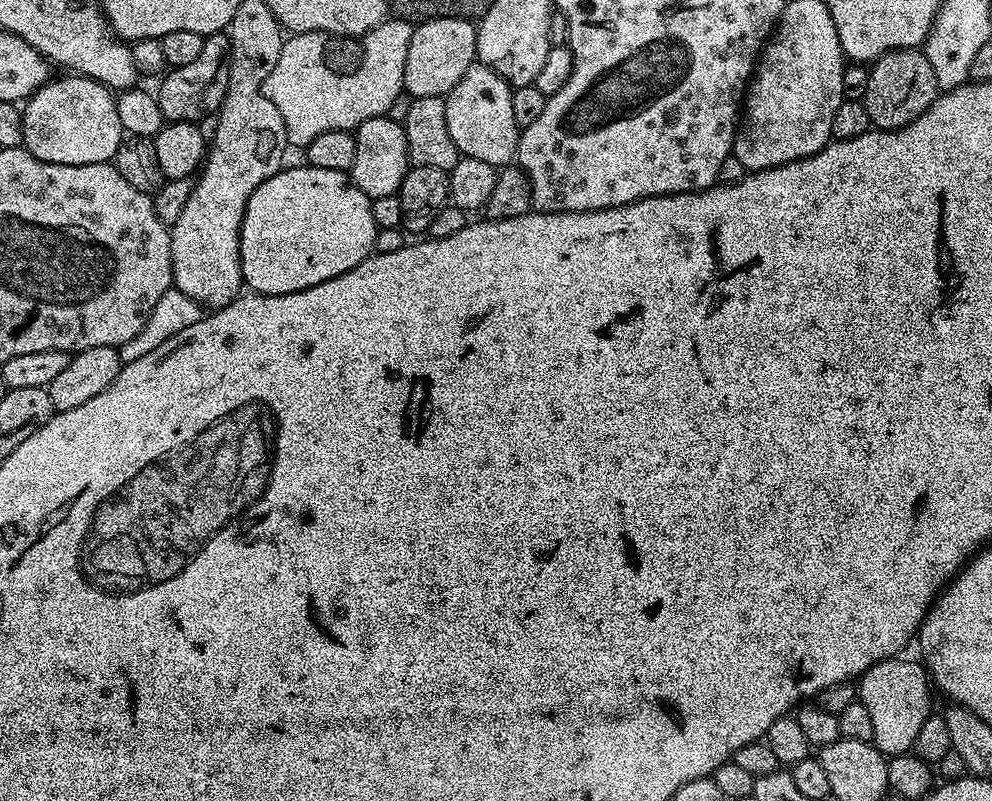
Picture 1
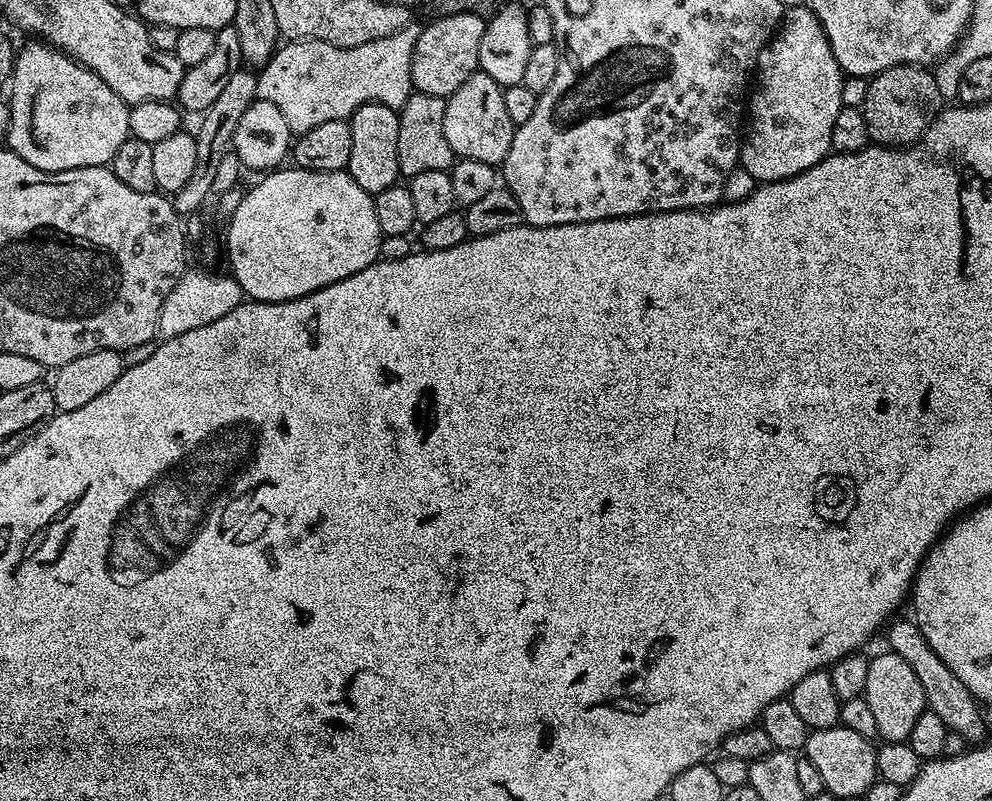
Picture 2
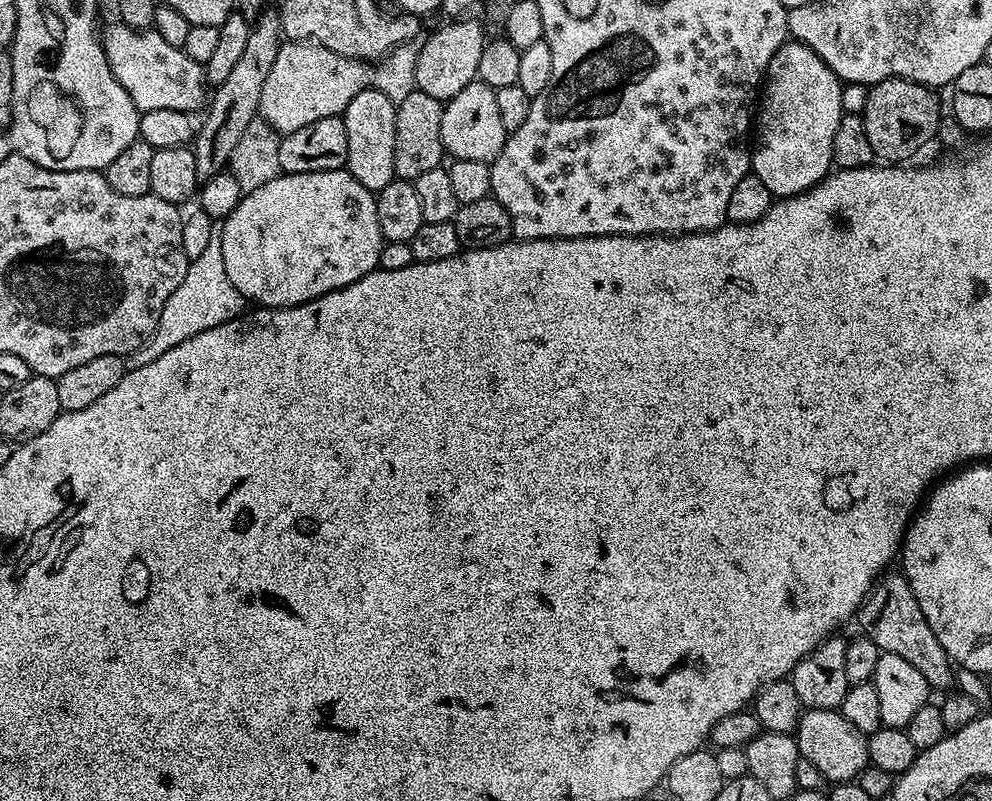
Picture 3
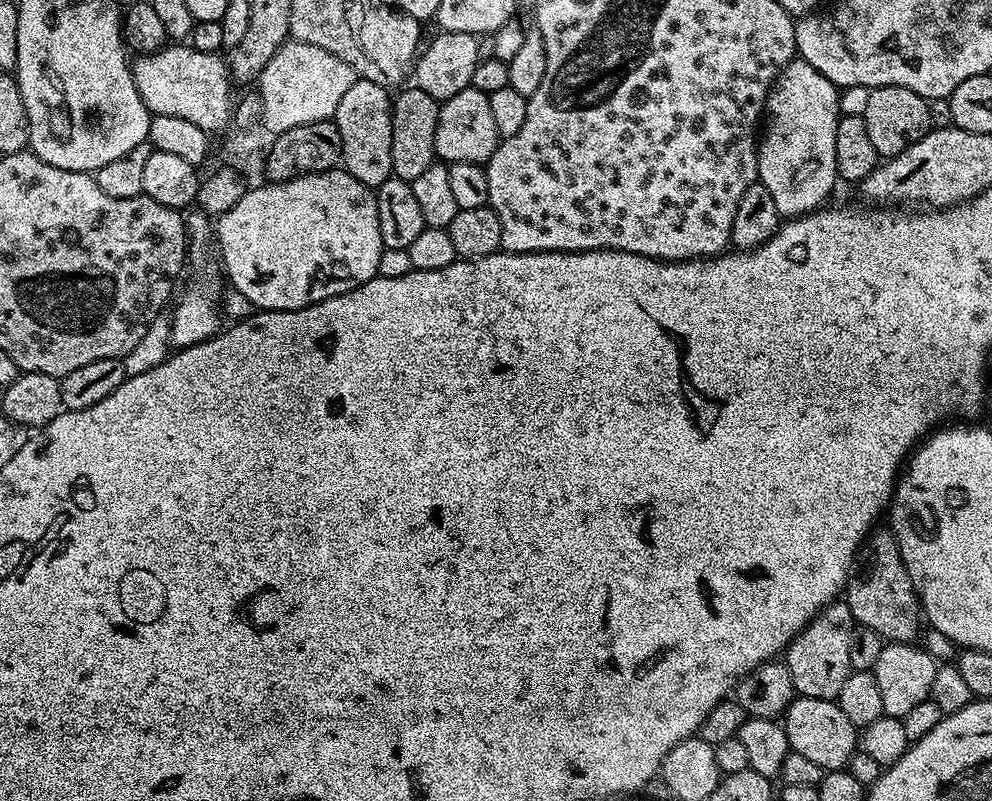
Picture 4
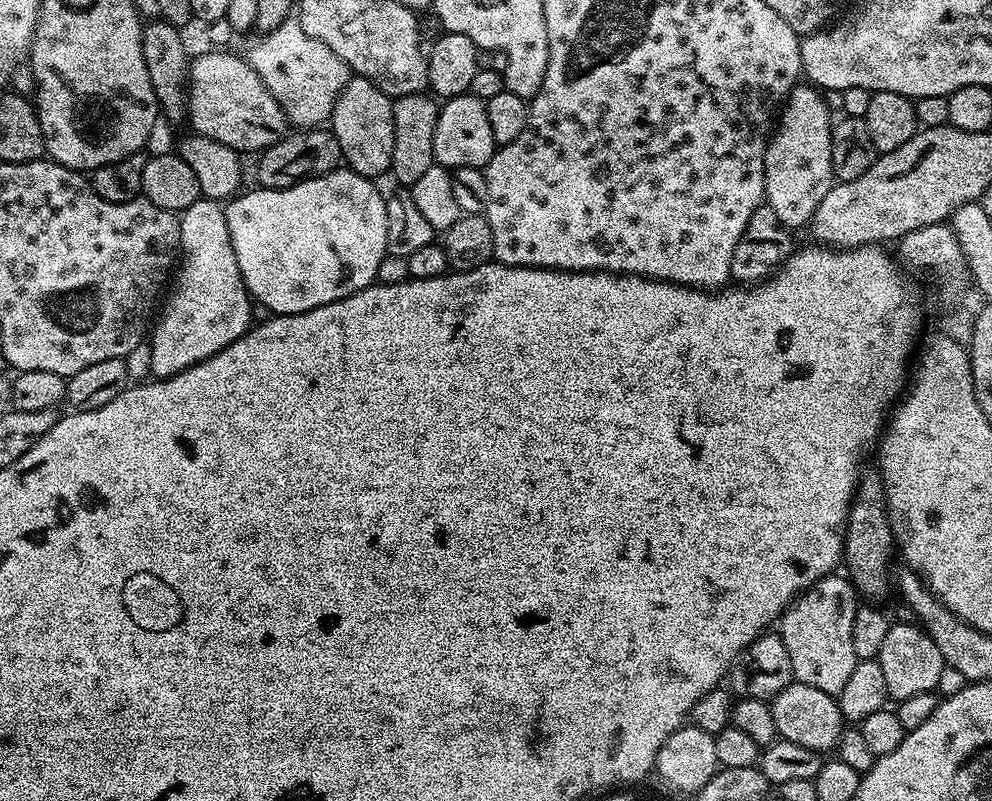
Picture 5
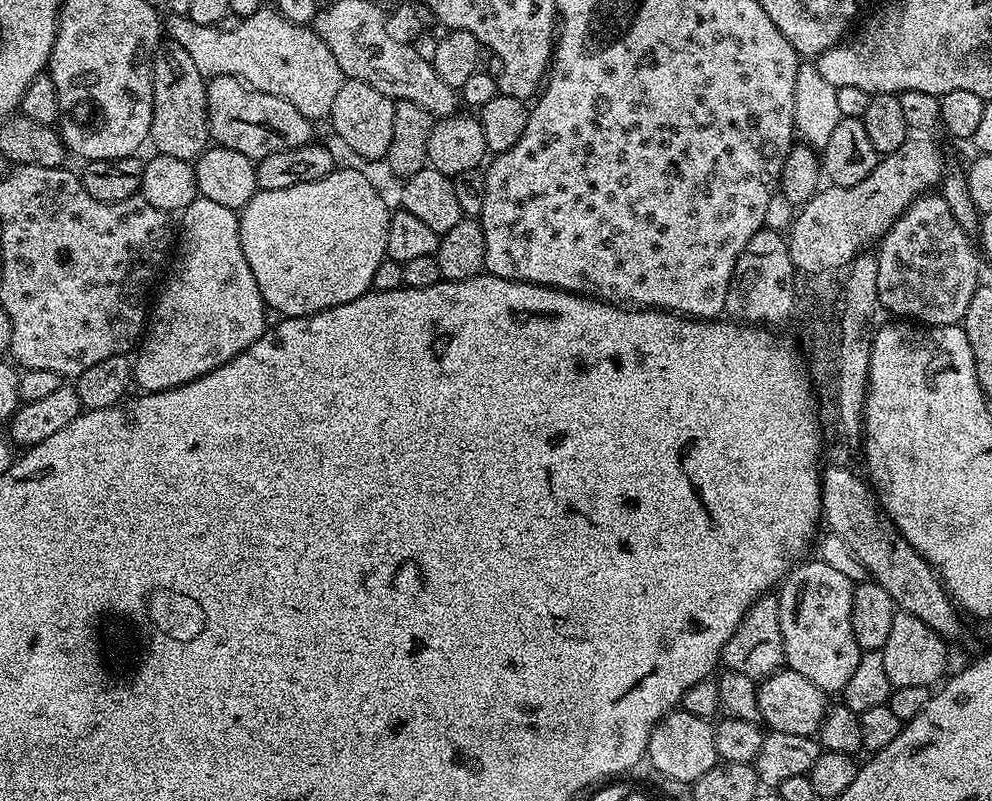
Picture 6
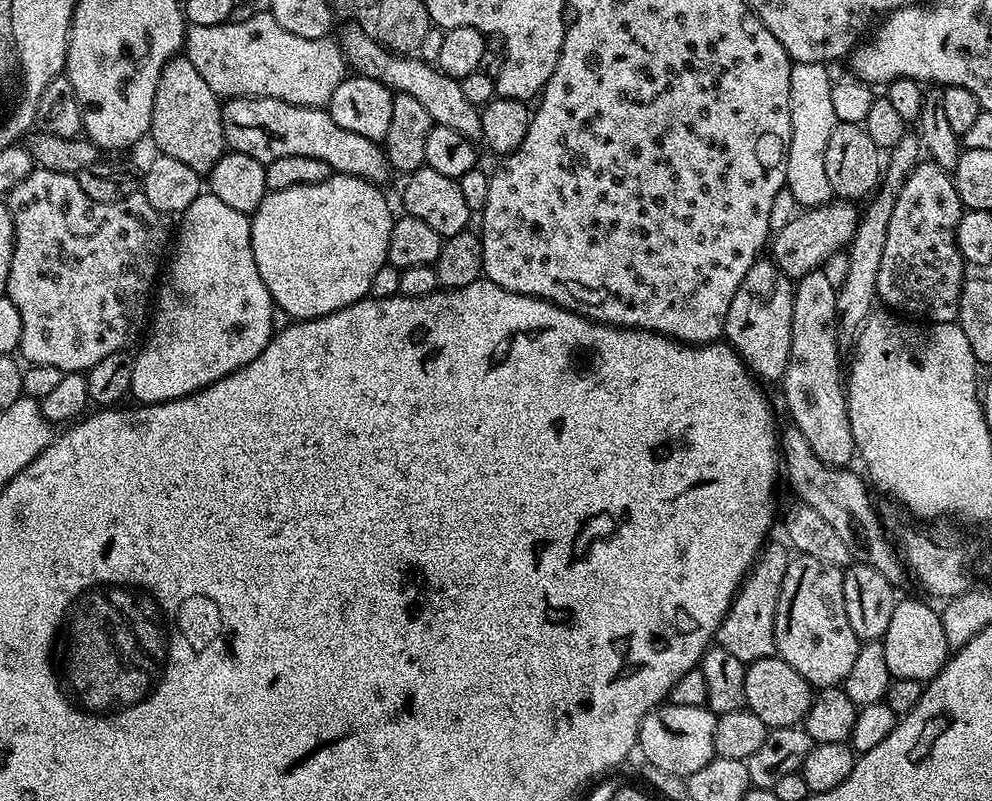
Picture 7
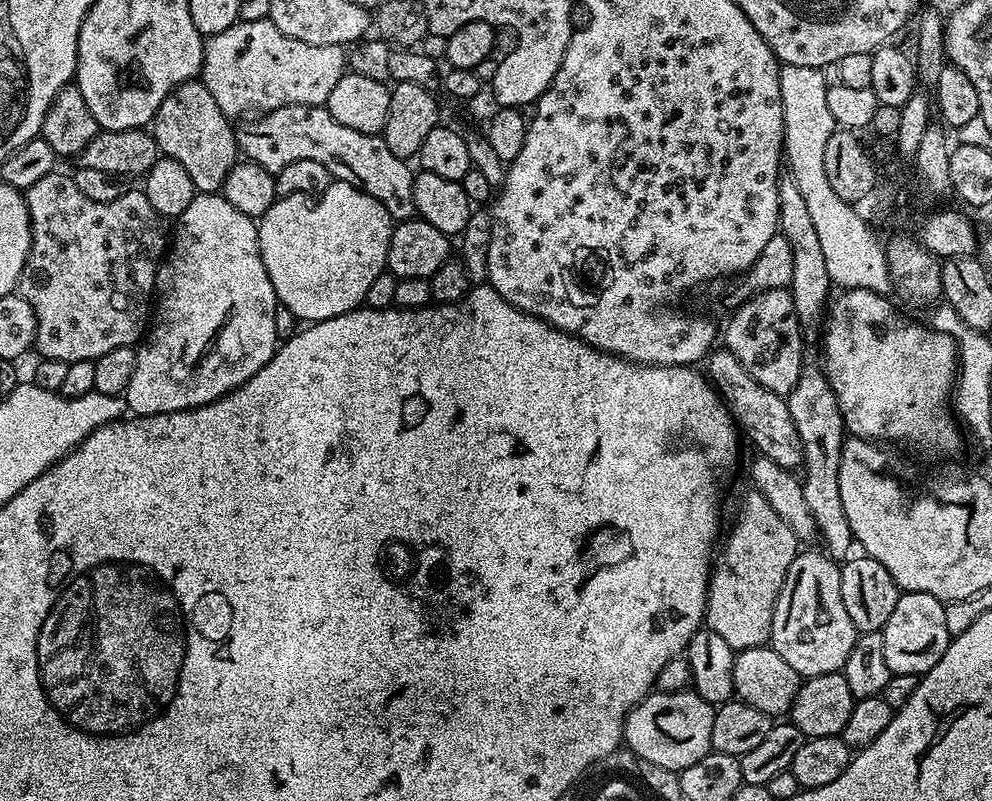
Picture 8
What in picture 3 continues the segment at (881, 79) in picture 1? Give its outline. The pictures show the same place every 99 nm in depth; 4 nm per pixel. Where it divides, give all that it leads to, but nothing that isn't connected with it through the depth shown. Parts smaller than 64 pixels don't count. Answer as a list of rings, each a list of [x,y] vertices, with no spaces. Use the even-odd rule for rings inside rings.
[[[895,76],[871,85],[862,113],[866,126],[866,138],[877,161],[900,166],[920,152],[936,136],[940,128],[940,100],[933,89],[913,80]]]

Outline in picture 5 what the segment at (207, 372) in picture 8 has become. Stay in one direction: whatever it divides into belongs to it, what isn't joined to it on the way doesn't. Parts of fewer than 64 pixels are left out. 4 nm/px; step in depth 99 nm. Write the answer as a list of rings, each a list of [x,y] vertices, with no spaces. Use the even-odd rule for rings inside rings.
[[[201,198],[179,213],[182,259],[175,273],[176,289],[169,294],[164,313],[150,332],[153,377],[173,376],[218,354],[218,350],[230,346],[253,327],[254,301],[244,284],[242,270],[238,270],[238,258],[234,258],[224,210],[223,203]]]

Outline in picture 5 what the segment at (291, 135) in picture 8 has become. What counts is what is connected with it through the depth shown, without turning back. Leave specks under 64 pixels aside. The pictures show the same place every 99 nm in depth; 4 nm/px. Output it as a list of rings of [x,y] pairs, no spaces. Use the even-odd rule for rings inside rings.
[[[232,50],[208,51],[188,65],[186,120],[192,123],[191,131],[214,138],[214,142],[222,142],[222,146],[230,146],[241,154],[259,154],[274,146],[290,128],[288,115],[274,94],[270,94],[243,55],[235,56]]]

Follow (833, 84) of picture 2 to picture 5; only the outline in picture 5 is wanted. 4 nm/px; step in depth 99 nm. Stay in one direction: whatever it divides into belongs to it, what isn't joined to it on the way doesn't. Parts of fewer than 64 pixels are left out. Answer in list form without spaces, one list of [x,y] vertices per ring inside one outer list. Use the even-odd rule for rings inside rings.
[[[797,83],[788,93],[786,103],[779,109],[778,127],[771,133],[764,155],[764,199],[774,214],[778,214],[778,222],[782,222],[789,230],[797,230],[803,224],[805,227],[811,221],[812,215],[818,210],[818,202],[826,198],[834,183],[830,158],[834,116],[828,113],[827,102],[819,95],[823,96],[811,83]]]

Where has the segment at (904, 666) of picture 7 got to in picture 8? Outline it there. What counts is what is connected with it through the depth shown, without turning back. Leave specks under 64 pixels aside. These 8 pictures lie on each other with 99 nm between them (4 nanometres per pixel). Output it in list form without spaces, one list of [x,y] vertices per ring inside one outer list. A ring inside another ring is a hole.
[[[901,591],[898,606],[894,606],[882,630],[886,666],[890,666],[893,676],[910,674],[919,678],[935,666],[942,654],[946,654],[950,633],[944,606],[945,601],[934,598],[934,594]]]

